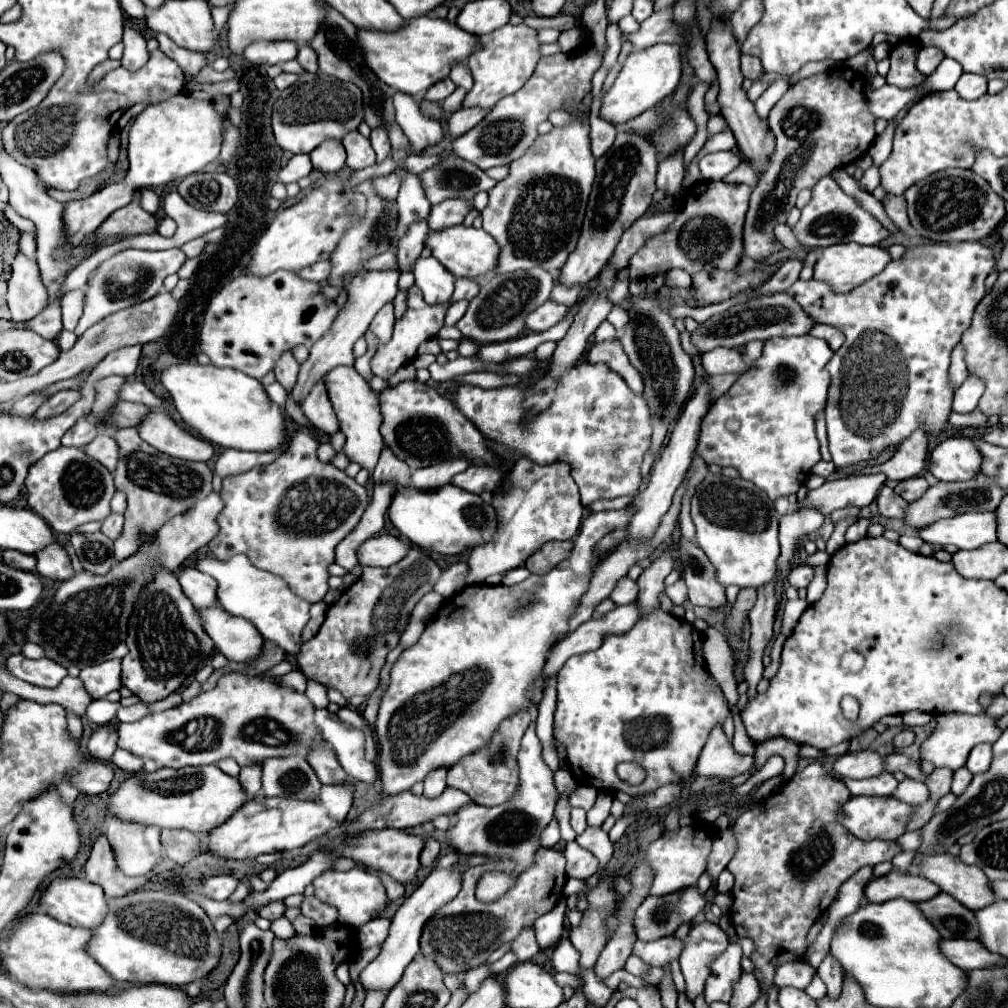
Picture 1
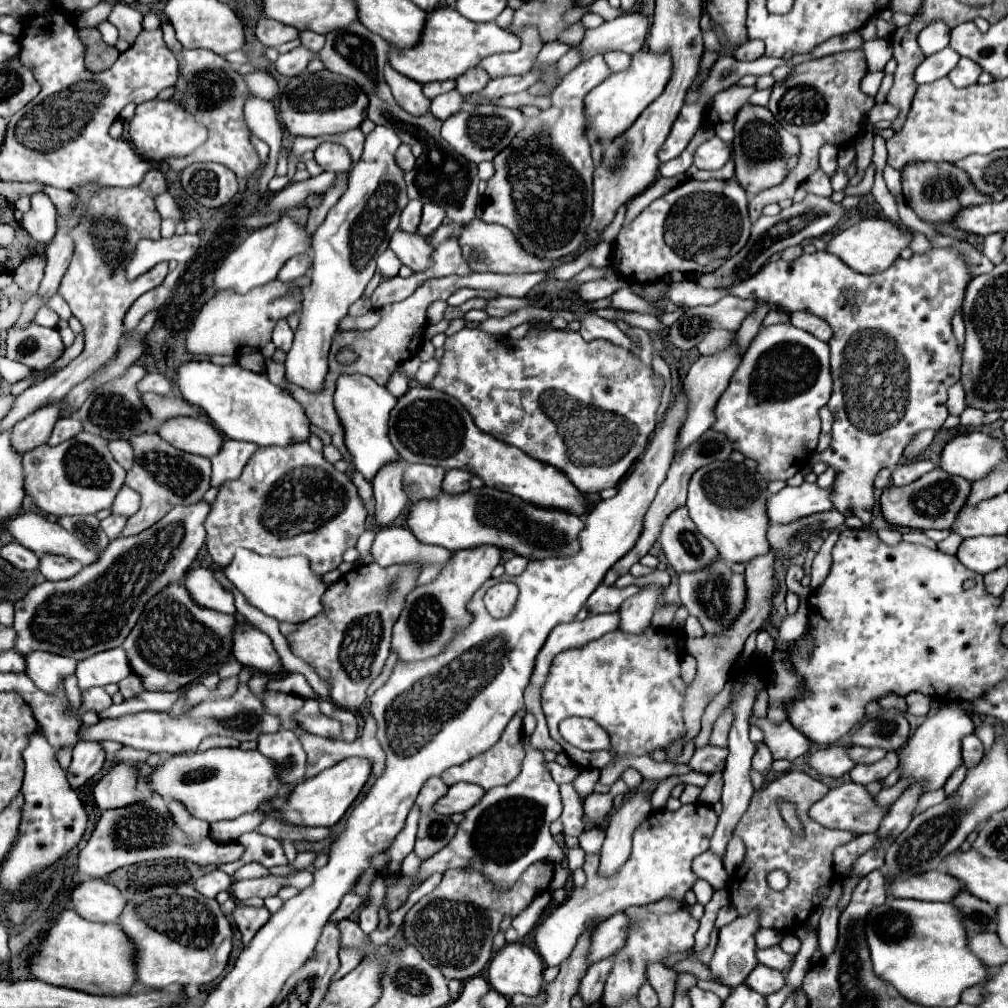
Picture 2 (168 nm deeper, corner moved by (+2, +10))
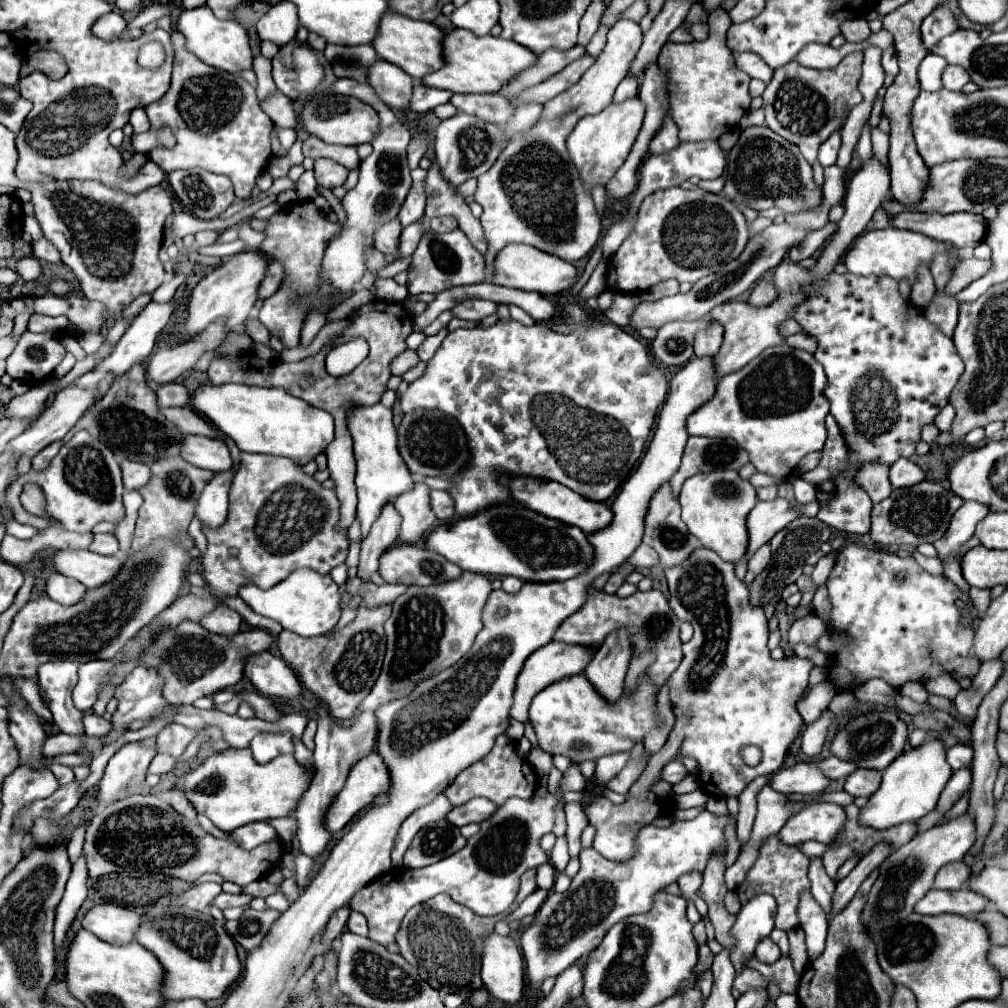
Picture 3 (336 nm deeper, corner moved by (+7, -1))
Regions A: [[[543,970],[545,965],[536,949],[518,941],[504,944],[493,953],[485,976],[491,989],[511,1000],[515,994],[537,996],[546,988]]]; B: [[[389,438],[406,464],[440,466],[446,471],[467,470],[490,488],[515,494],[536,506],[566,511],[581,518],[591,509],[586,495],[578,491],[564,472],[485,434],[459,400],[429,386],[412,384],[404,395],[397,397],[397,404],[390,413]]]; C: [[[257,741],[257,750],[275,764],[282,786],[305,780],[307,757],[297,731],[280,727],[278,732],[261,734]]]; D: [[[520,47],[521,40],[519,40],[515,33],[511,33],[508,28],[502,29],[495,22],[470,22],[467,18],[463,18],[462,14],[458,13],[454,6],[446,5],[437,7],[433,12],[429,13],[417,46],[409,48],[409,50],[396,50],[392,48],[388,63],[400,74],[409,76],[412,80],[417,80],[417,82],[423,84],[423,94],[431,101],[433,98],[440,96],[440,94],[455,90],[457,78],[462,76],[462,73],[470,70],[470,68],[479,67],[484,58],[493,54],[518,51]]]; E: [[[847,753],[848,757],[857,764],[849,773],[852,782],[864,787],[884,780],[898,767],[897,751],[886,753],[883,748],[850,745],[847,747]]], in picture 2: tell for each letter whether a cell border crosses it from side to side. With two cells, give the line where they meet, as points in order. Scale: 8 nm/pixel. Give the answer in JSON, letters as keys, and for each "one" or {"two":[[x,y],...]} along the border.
{"A":"one","B":"one","C":"one","D":{"two":[[454,81],[452,79],[434,80],[427,81],[423,85]]},"E":{"two":[[887,754],[872,763],[857,765]]}}

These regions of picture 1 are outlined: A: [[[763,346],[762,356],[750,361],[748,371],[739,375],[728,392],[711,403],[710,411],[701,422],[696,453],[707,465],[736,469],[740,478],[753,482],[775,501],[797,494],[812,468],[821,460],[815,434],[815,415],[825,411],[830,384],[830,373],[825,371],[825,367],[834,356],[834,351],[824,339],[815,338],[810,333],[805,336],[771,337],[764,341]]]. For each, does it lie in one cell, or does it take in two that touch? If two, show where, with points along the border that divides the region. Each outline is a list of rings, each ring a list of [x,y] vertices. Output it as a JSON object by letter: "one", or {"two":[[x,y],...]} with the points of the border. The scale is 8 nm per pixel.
{"A":"one"}

